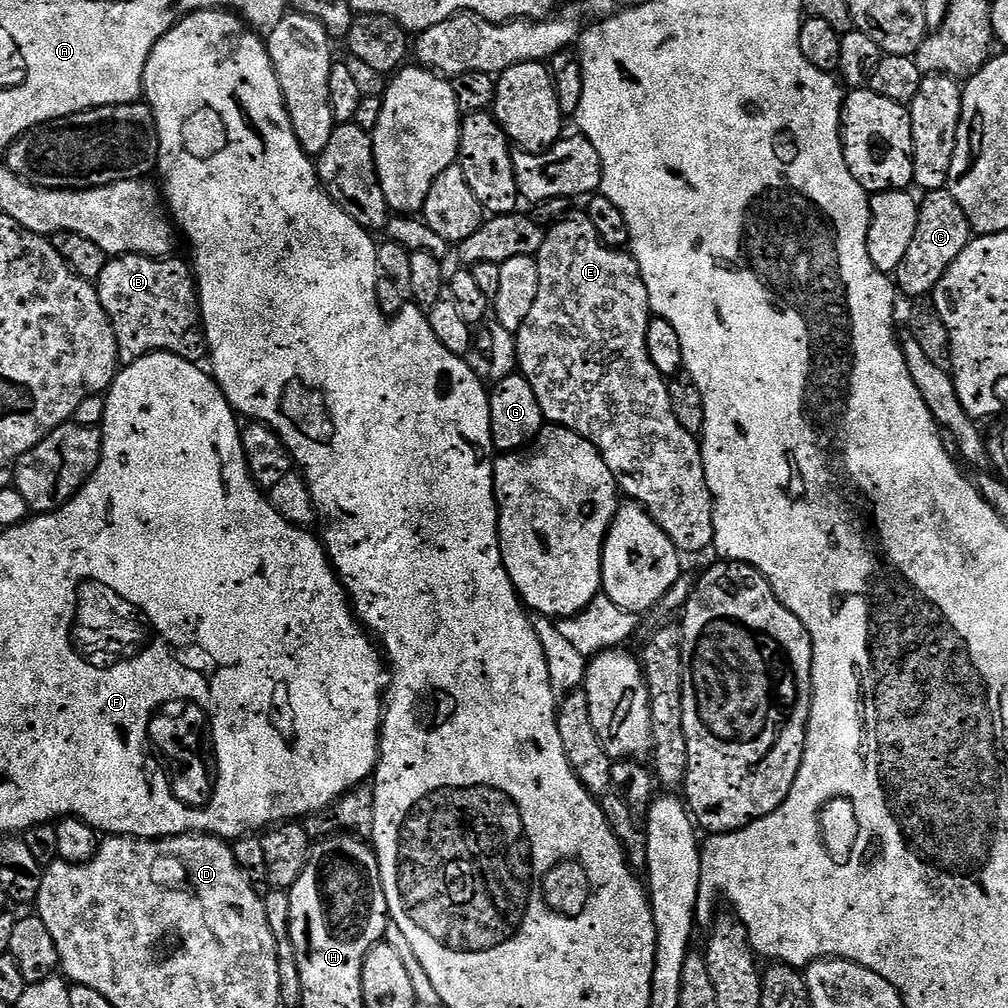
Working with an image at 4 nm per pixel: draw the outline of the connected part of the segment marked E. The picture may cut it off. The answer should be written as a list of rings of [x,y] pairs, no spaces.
[[[569,211],[563,220],[557,220],[545,231],[542,246],[535,254],[538,266],[538,298],[534,298],[534,306],[530,310],[526,322],[515,332],[517,344],[517,364],[519,375],[530,382],[534,395],[538,397],[538,406],[542,406],[542,414],[549,425],[568,428],[582,438],[586,438],[602,454],[606,466],[610,466],[610,474],[614,474],[616,487],[629,501],[641,504],[648,513],[662,526],[662,530],[679,548],[681,553],[704,552],[713,547],[714,514],[712,513],[712,495],[706,482],[704,456],[700,453],[700,440],[692,436],[682,426],[678,426],[678,418],[674,418],[674,410],[670,406],[668,380],[656,369],[654,362],[650,362],[650,354],[646,350],[646,330],[650,319],[646,282],[640,273],[638,262],[624,250],[617,250],[603,244],[598,238],[598,230],[590,222],[587,211]]]

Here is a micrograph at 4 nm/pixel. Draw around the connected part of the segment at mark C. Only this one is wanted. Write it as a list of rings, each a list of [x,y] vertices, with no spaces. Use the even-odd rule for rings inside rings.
[[[948,191],[923,193],[919,201],[918,230],[914,230],[914,239],[906,249],[902,262],[898,262],[894,273],[894,283],[901,293],[911,298],[924,298],[935,292],[940,279],[950,270],[954,258],[966,250],[968,241],[974,233],[968,224],[966,214]]]

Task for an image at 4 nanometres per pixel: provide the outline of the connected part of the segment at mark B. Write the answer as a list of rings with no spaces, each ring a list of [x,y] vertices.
[[[117,256],[109,259],[106,270],[94,281],[96,293],[102,302],[102,310],[112,323],[116,349],[120,364],[133,364],[138,358],[152,352],[169,352],[183,360],[200,362],[209,355],[210,349],[204,339],[200,323],[200,297],[193,269],[177,258],[157,258],[155,256]]]

